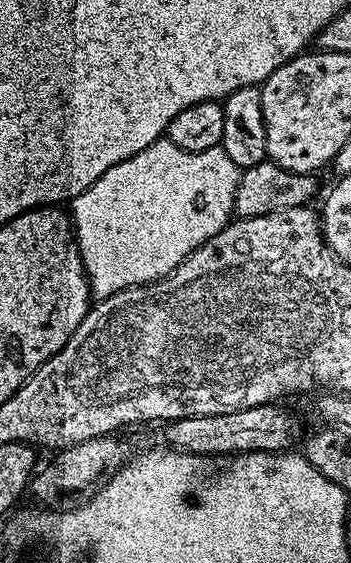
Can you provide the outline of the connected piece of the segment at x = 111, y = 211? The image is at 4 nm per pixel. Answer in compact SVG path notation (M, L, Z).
M166 138L105 170L93 186L77 194L69 204L69 215L75 225L75 241L83 269L87 271L92 297L96 301L104 300L126 288L152 284L170 276L189 253L209 242L209 238L231 223L240 171L221 146L190 152L181 150L181 146Z

